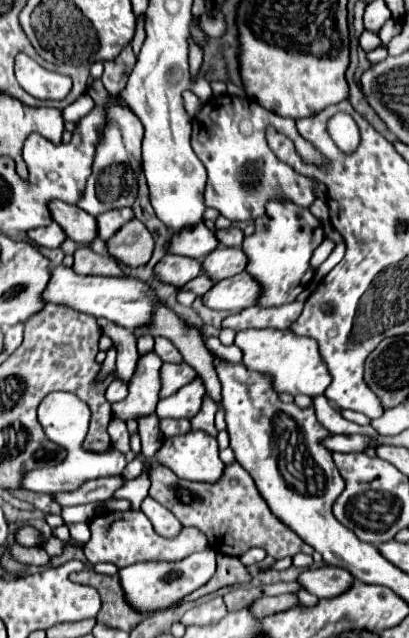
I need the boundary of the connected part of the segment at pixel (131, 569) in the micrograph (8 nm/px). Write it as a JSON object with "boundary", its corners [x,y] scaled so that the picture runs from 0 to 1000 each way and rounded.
{"boundary":[[[518,861],[469,867],[465,873],[430,879],[430,882],[333,882],[313,886],[289,895],[293,914],[303,923],[303,939],[313,939],[313,948],[333,955],[333,961],[381,961],[406,958],[421,951],[435,951],[450,936],[460,936],[469,926],[494,920],[528,892],[528,867]]]}

